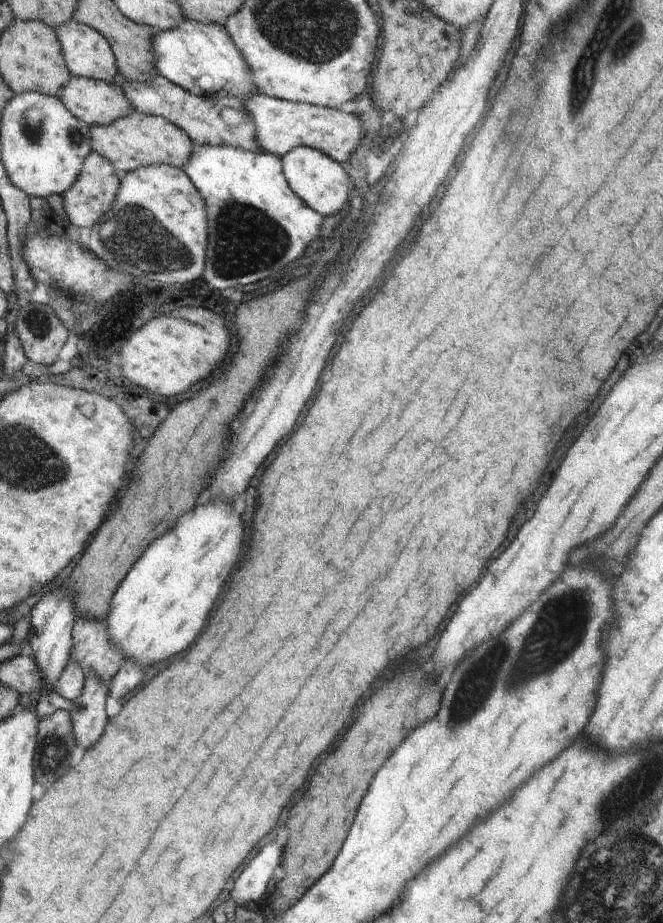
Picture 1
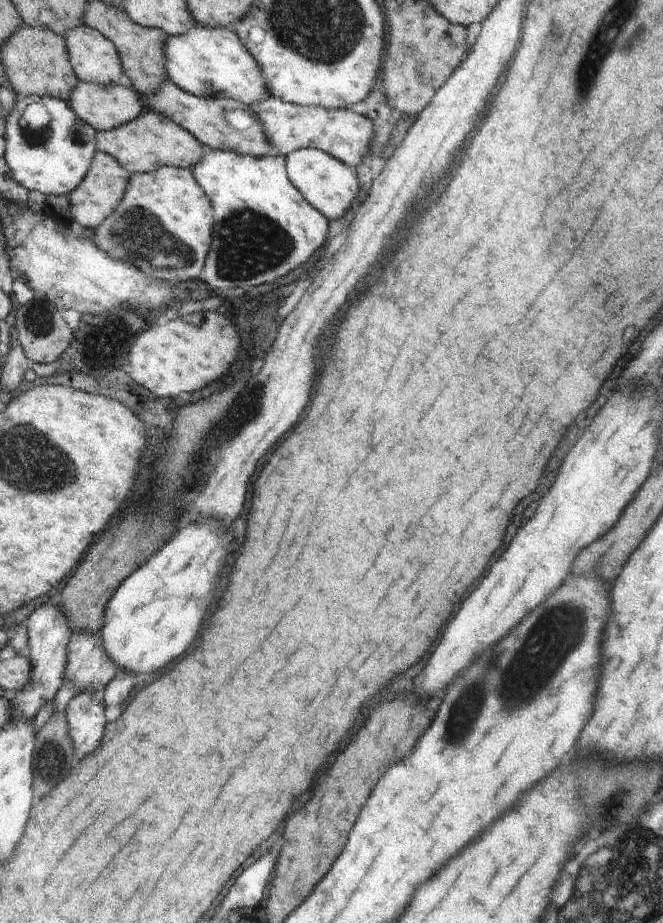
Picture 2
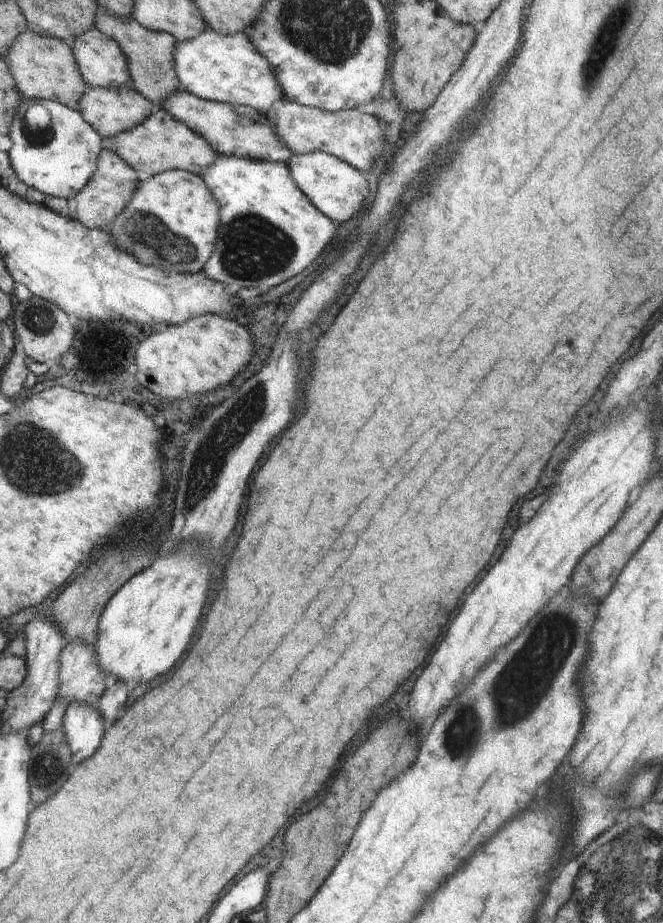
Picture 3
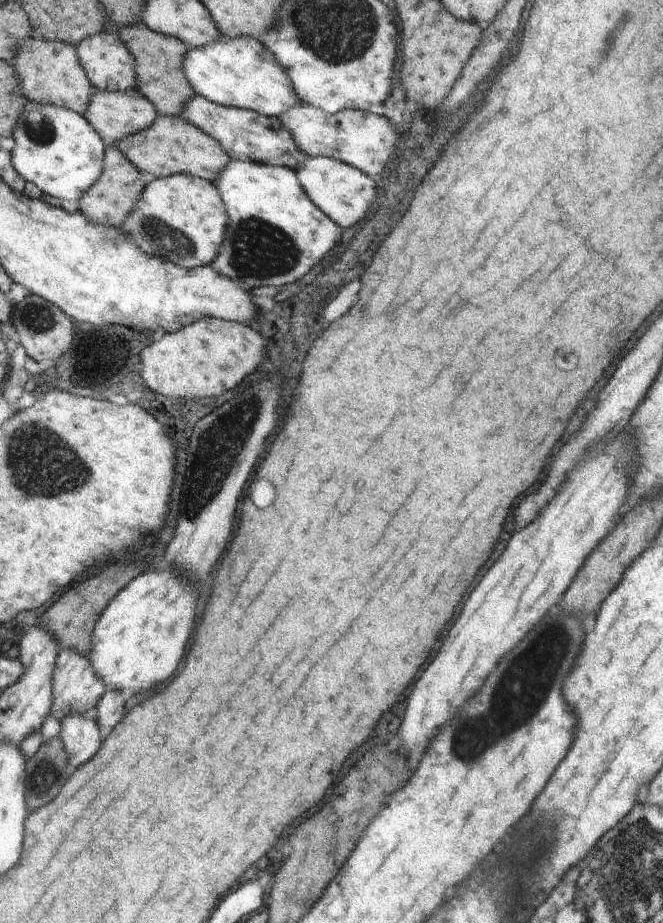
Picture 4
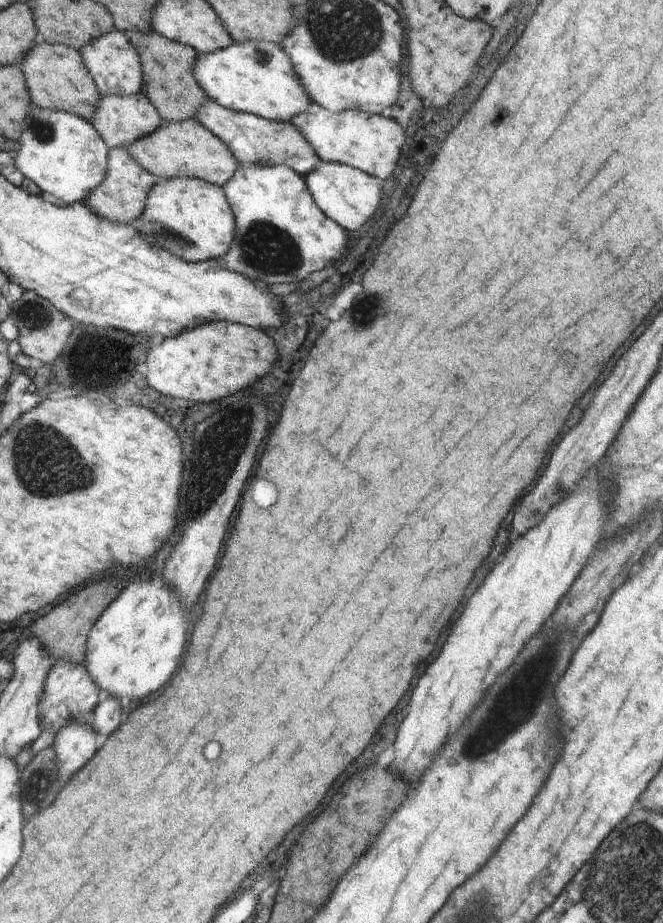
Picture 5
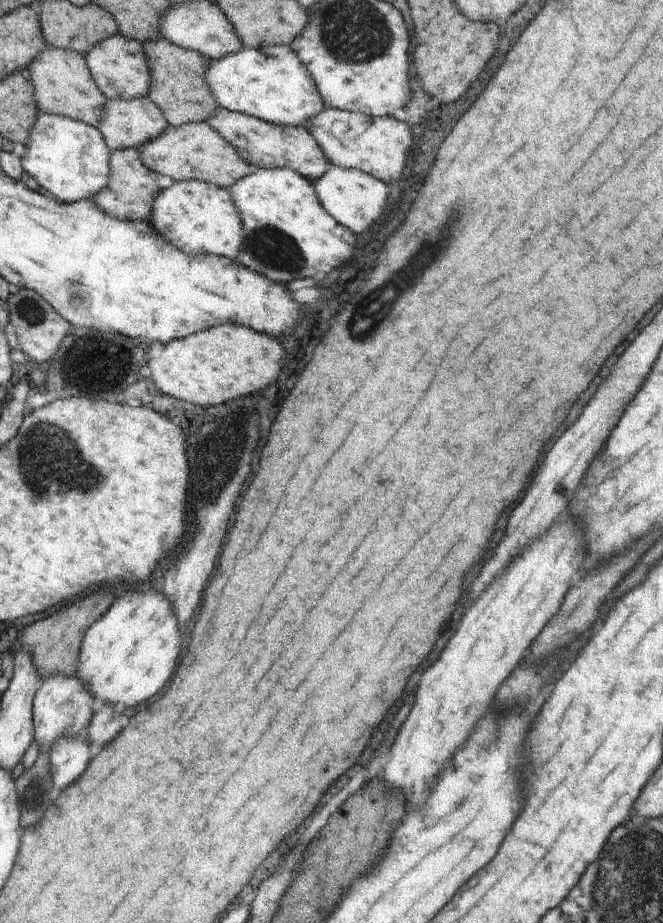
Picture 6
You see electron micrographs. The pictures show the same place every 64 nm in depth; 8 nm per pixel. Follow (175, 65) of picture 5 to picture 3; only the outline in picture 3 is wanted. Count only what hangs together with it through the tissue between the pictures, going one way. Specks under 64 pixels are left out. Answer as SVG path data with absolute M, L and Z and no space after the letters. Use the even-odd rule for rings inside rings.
M100 8L100 13L95 18L95 26L105 35L115 39L122 47L130 63L134 89L146 99L151 99L156 109L162 108L168 97L179 92L181 84L173 65L174 53L179 44L177 38L162 31L151 31L143 27L134 17L116 17L104 8Z

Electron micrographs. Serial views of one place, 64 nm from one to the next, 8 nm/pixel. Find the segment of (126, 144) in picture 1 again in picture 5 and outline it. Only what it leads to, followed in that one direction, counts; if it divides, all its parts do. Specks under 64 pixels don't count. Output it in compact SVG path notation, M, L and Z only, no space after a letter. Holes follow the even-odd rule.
M196 118L180 122L162 120L151 135L133 142L126 148L131 151L136 162L156 176L166 179L192 177L221 187L233 177L242 164L224 142Z

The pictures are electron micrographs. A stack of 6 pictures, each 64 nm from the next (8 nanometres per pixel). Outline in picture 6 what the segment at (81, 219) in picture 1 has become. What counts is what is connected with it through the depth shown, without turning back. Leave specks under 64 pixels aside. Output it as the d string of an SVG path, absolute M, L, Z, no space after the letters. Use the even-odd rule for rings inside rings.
M129 148L111 151L110 165L110 184L90 200L107 215L111 215L112 218L124 219L125 221L150 222L153 202L157 194L172 186L174 181L147 167L139 157L138 149Z

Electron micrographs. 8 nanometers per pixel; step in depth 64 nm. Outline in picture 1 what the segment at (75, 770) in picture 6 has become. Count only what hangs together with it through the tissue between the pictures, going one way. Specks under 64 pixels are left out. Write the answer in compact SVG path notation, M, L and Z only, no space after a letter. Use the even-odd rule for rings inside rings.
M89 671L85 685L78 698L72 700L74 708L69 711L75 742L80 748L94 746L106 726L105 702L111 681L103 681Z

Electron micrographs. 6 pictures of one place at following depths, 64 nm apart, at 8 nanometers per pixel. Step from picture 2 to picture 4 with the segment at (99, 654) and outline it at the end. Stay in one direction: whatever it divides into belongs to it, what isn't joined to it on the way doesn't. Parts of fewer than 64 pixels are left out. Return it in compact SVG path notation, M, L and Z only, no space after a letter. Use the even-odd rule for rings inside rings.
M68 649L60 652L55 662L53 688L54 694L50 713L60 722L68 715L82 715L86 714L88 710L96 708L104 692L106 692L106 686L95 673L90 658Z

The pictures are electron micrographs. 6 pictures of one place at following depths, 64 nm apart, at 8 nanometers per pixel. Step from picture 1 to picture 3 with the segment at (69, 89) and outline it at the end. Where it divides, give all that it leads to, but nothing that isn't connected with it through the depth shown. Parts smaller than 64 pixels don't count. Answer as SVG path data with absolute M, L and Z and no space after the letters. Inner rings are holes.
M88 86L87 92L80 99L78 111L104 139L107 139L147 121L155 109L151 99L146 99L135 89Z

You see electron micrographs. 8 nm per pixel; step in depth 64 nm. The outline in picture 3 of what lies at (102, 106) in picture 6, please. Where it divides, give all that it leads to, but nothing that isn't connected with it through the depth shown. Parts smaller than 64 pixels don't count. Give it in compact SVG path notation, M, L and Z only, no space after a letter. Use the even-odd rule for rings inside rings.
M30 30L19 34L3 58L14 74L16 86L23 98L56 101L78 111L80 99L88 90L87 81L80 74L71 44L56 37L37 35Z

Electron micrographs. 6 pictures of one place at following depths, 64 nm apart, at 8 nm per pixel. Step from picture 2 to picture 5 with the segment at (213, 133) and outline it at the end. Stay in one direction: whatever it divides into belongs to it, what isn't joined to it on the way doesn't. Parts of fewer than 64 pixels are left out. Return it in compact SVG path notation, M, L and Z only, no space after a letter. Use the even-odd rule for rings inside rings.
M210 100L203 104L195 118L220 138L242 164L263 167L284 165L304 177L321 163L313 146L309 145L307 138L291 122L269 121L252 113L224 108Z

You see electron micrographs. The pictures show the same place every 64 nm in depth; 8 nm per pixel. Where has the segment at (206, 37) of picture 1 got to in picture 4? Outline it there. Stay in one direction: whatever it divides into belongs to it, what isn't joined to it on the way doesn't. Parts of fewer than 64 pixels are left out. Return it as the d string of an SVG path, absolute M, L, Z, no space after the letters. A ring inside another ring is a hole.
M239 36L235 39L220 38L215 43L205 47L190 47L183 62L185 77L198 96L224 107L248 109L265 117L279 117L285 110L300 104L292 81L277 61L277 58L258 40L249 36Z

